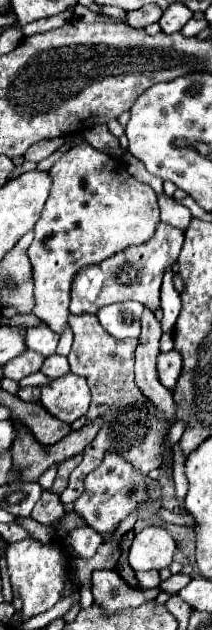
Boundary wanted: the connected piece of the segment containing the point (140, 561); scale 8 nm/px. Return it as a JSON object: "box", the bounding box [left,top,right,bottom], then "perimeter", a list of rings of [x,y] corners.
{"box":[129,525,175,571],"perimeter":[[[159,525],[145,527],[141,533],[135,535],[131,551],[129,551],[129,565],[133,571],[149,571],[149,569],[163,569],[169,567],[175,553],[173,537]]]}

